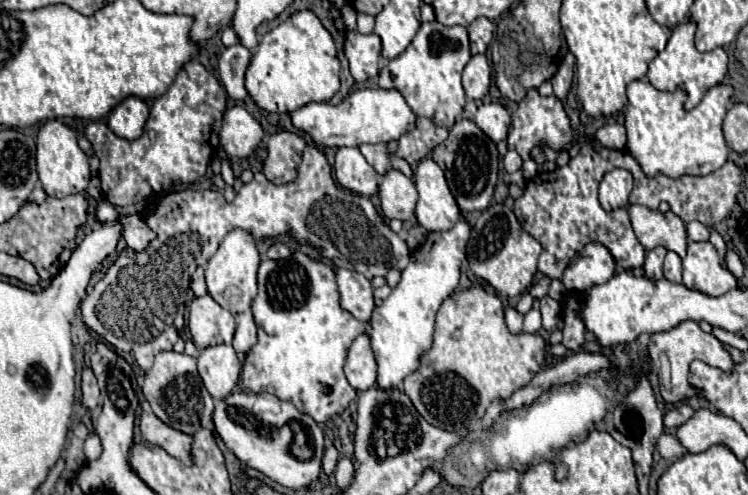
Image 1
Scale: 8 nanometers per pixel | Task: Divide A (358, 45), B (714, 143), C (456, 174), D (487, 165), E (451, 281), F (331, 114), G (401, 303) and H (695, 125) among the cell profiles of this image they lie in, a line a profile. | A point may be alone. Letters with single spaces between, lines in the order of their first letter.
A
B H
C D
E G
F

